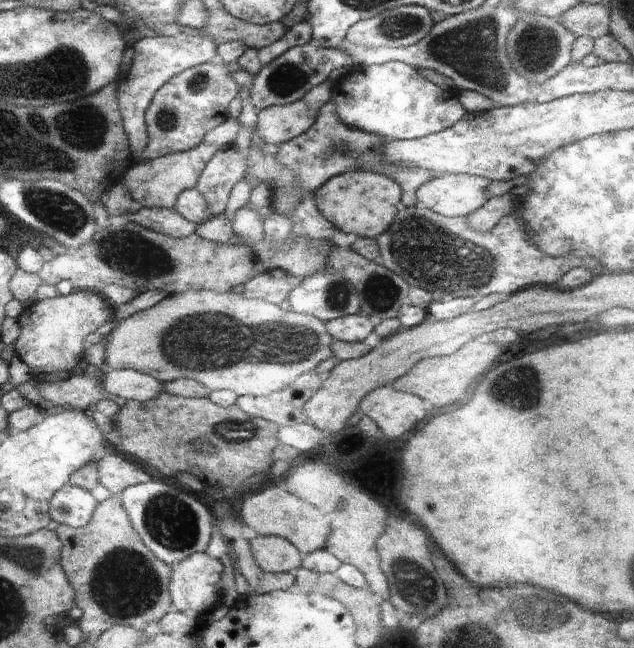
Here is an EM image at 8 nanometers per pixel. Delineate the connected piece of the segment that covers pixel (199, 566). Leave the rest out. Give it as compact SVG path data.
M204 552L188 556L172 568L172 602L180 612L206 612L218 604L218 580L222 574L220 560Z

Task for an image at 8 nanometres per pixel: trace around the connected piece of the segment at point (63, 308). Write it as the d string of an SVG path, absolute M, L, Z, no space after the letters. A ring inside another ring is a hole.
M91 291L72 292L68 296L56 296L50 300L40 300L34 306L26 308L18 322L22 328L20 338L16 340L16 354L32 366L32 376L36 374L38 380L63 381L68 379L78 366L78 360L82 358L84 352L84 340L90 332L98 330L108 318L110 318L110 308L106 302ZM48 310L48 320L44 318Z

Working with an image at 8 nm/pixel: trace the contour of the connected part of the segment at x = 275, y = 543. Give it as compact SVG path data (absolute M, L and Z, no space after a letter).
M258 536L252 540L252 556L266 572L290 572L300 568L300 552L282 538Z

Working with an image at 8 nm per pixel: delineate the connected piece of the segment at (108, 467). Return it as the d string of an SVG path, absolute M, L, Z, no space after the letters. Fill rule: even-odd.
M110 454L100 460L100 484L108 488L112 495L119 496L126 486L130 484L140 484L140 482L150 482L150 474L144 472L138 464L118 456Z

